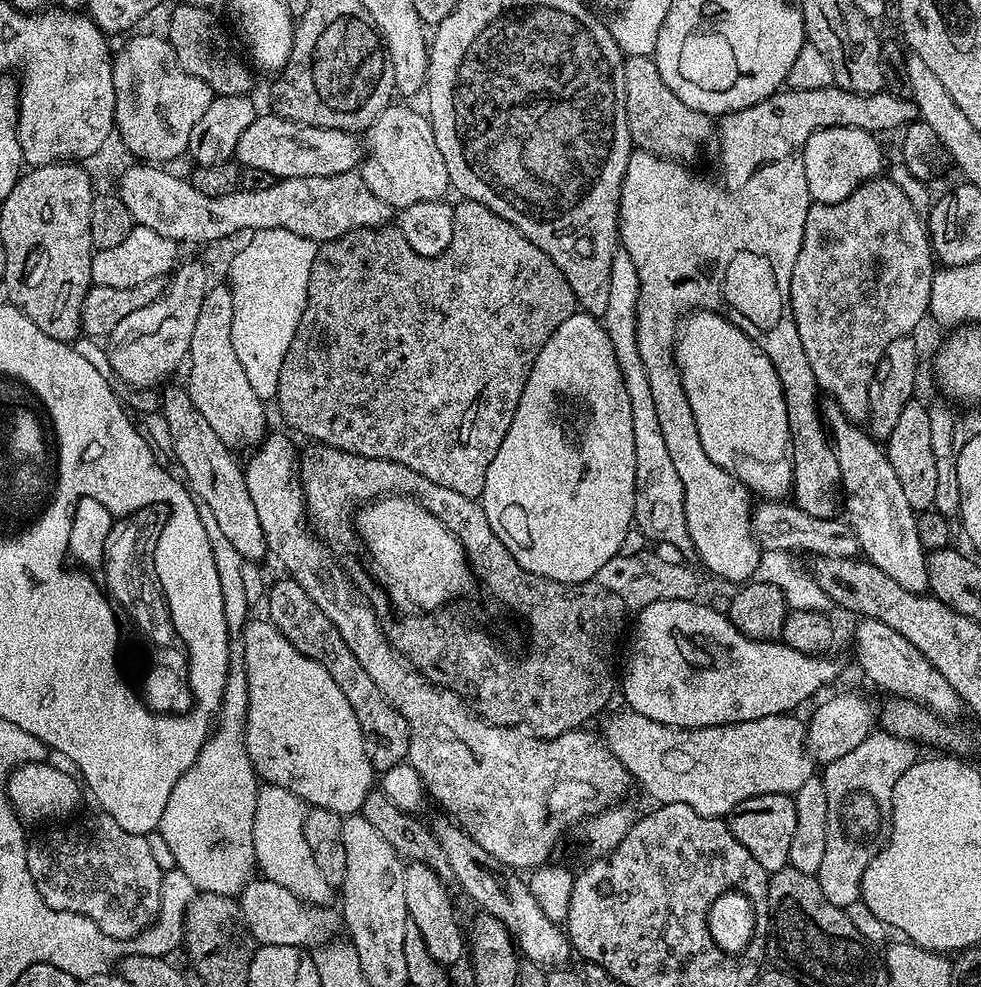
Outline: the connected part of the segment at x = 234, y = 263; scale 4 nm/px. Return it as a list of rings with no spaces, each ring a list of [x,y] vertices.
[[[281,228],[254,232],[245,240],[248,241],[229,262],[226,277],[234,302],[234,354],[238,354],[238,362],[242,362],[242,370],[246,370],[246,378],[252,384],[272,390],[306,306],[308,279],[318,244]]]

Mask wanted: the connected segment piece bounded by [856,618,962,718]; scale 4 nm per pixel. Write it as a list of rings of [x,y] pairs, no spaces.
[[[867,618],[861,619],[856,628],[856,660],[864,671],[864,676],[872,684],[877,684],[889,697],[902,700],[915,700],[917,704],[928,707],[935,716],[953,718],[962,712],[960,695],[926,662],[922,650],[913,646],[898,634],[898,630],[890,630],[886,622],[878,622]]]

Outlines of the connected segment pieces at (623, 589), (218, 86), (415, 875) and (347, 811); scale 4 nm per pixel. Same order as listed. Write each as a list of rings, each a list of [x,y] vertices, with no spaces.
[[[651,550],[638,554],[618,554],[598,570],[595,581],[622,599],[627,609],[637,612],[652,602],[693,600],[697,597],[696,580],[682,564],[666,560]]]
[[[180,2],[168,20],[166,38],[172,43],[180,68],[194,78],[202,78],[202,82],[206,82],[206,86],[210,86],[215,95],[249,95],[253,91],[251,89],[253,69],[243,55],[240,57],[236,53],[236,48],[228,37],[229,29],[227,27],[224,29],[220,25],[220,20],[214,13],[212,8],[190,6],[187,2]]]
[[[409,863],[404,869],[402,890],[406,893],[408,918],[414,922],[414,926],[418,926],[418,934],[422,934],[426,950],[430,950],[430,958],[434,958],[439,964],[453,966],[452,964],[458,963],[463,956],[465,959],[466,934],[460,930],[452,898],[444,883],[441,876],[430,866]]]
[[[249,619],[238,639],[244,644],[248,683],[244,745],[259,779],[265,784],[290,790],[290,794],[303,800],[305,805],[325,808],[336,812],[341,818],[359,813],[364,807],[365,798],[373,791],[374,769],[366,754],[358,718],[350,702],[346,702],[346,694],[342,694],[342,690],[338,690],[334,683],[334,678],[326,674],[326,666],[306,654],[298,654],[298,650],[290,646],[288,639],[272,625],[271,620]]]

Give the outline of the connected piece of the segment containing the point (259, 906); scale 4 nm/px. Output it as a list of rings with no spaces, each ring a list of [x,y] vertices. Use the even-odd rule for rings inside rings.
[[[263,878],[250,879],[239,892],[238,903],[253,941],[260,946],[294,946],[312,950],[331,941],[336,929],[340,930],[342,926],[341,917],[334,916],[329,907],[308,904],[286,890],[286,886]]]

